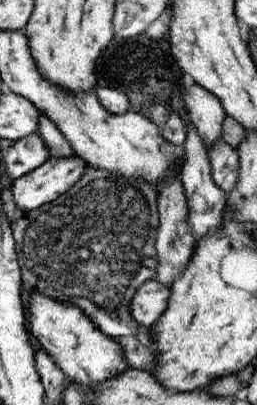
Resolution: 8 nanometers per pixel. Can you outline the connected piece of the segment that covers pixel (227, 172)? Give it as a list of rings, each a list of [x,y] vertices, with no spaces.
[[[219,136],[211,146],[209,146],[208,157],[211,164],[211,175],[215,184],[225,193],[229,193],[239,178],[240,161],[237,149],[232,148]]]

